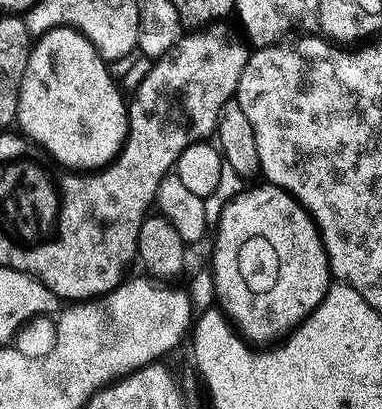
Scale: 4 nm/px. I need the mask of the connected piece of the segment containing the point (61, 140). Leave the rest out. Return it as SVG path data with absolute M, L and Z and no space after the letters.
M63 28L49 31L48 34L39 38L35 42L32 54L30 55L30 63L26 67L26 79L22 83L22 95L20 96L20 106L18 107L18 129L28 140L33 141L35 145L40 146L57 165L63 165L69 171L95 171L102 169L106 165L111 165L115 161L120 150L124 148L124 143L128 139L128 110L129 102L124 101L124 97L120 94L121 86L112 71L109 62L105 61L103 55L97 51L94 43L87 38L87 35L80 33L77 29Z

